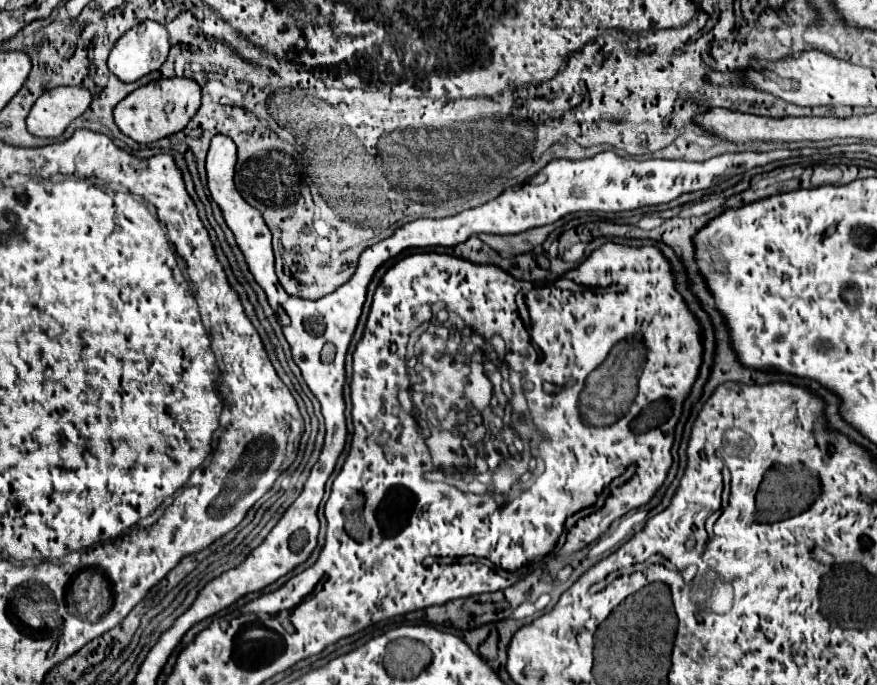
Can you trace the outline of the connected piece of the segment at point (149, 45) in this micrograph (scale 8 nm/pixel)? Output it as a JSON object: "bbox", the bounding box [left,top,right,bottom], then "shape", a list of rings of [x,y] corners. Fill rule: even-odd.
{"bbox":[108,21,170,83],"shape":[[[142,21],[140,25],[134,25],[132,29],[128,29],[112,47],[110,57],[108,57],[108,67],[110,71],[124,83],[134,83],[140,77],[148,75],[150,71],[156,71],[162,67],[162,63],[166,61],[170,51],[170,41],[168,41],[168,31],[164,25],[156,23],[156,21]]]}

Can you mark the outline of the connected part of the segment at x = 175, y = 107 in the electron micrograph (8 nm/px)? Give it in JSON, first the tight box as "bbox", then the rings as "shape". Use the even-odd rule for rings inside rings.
{"bbox":[114,77,200,143],"shape":[[[168,77],[168,79],[158,79],[150,81],[128,97],[124,97],[116,109],[114,109],[114,119],[120,131],[128,137],[132,137],[138,143],[152,143],[162,137],[168,137],[176,131],[182,131],[186,123],[196,115],[200,109],[200,85],[194,79],[188,77]]]}

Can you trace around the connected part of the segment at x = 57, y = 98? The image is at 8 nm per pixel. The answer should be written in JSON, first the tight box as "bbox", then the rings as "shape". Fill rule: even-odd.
{"bbox":[26,85,92,137],"shape":[[[78,85],[54,87],[38,97],[26,123],[38,137],[60,137],[64,129],[90,107],[92,95]]]}

